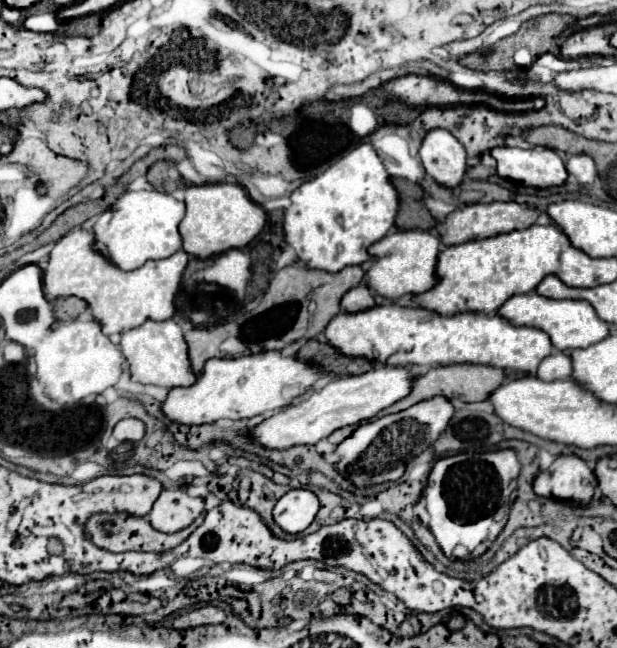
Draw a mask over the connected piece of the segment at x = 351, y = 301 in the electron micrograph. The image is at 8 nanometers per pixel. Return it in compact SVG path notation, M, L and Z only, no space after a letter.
M364 284L352 288L342 298L342 310L366 310L366 306L376 306L376 300L366 292Z

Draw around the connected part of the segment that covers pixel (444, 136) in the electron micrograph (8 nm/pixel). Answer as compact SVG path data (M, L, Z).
M430 130L420 148L420 160L426 174L430 174L440 186L456 188L464 182L466 174L466 150L448 130Z

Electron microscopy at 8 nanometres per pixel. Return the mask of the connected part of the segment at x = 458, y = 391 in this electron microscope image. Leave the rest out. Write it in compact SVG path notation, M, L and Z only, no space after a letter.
M454 364L454 366L438 366L428 370L422 376L414 378L414 386L410 390L410 394L406 398L402 398L402 402L394 402L394 406L388 406L386 410L380 412L380 416L384 414L394 414L400 410L410 408L416 402L428 400L432 396L446 396L448 400L460 398L466 402L478 402L478 400L486 400L502 382L504 382L504 370L500 368L492 368L492 366L474 366L474 364Z

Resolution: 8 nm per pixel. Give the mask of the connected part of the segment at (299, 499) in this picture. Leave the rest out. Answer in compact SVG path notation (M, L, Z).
M290 490L274 506L274 522L288 534L306 530L320 508L318 498L310 490Z

